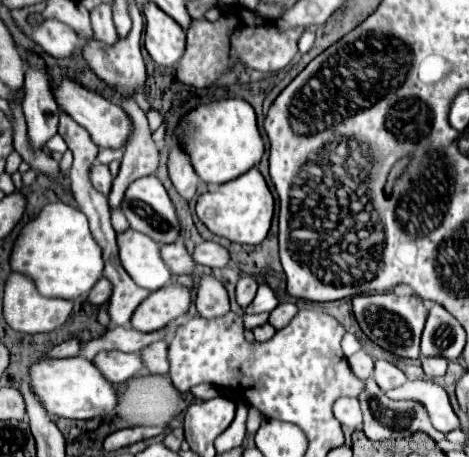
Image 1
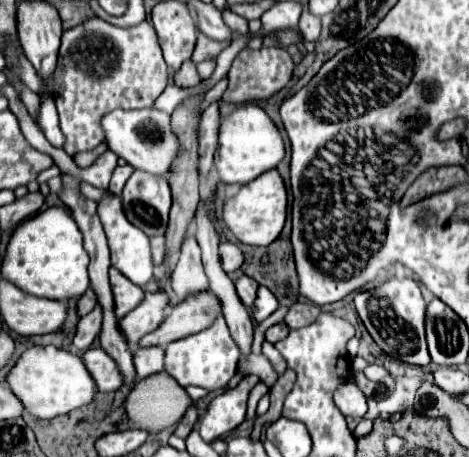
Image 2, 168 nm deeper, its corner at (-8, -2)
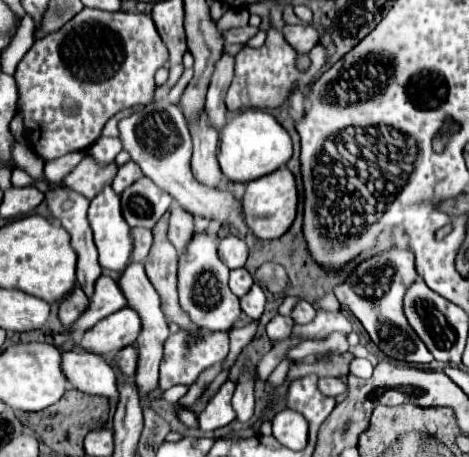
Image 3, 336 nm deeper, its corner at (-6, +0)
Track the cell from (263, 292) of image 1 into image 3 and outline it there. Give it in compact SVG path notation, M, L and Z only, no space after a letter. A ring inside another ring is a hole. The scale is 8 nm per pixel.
M254 284L252 290L248 290L248 294L244 294L240 298L240 306L244 310L246 316L250 316L252 320L258 320L264 312L264 304L266 304L266 296L260 284Z

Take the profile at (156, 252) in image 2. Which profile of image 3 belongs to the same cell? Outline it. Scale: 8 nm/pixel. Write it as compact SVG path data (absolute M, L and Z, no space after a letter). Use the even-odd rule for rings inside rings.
M132 228L132 238L134 238L134 254L132 260L134 262L144 262L144 258L148 256L148 250L152 246L152 232L146 228Z

